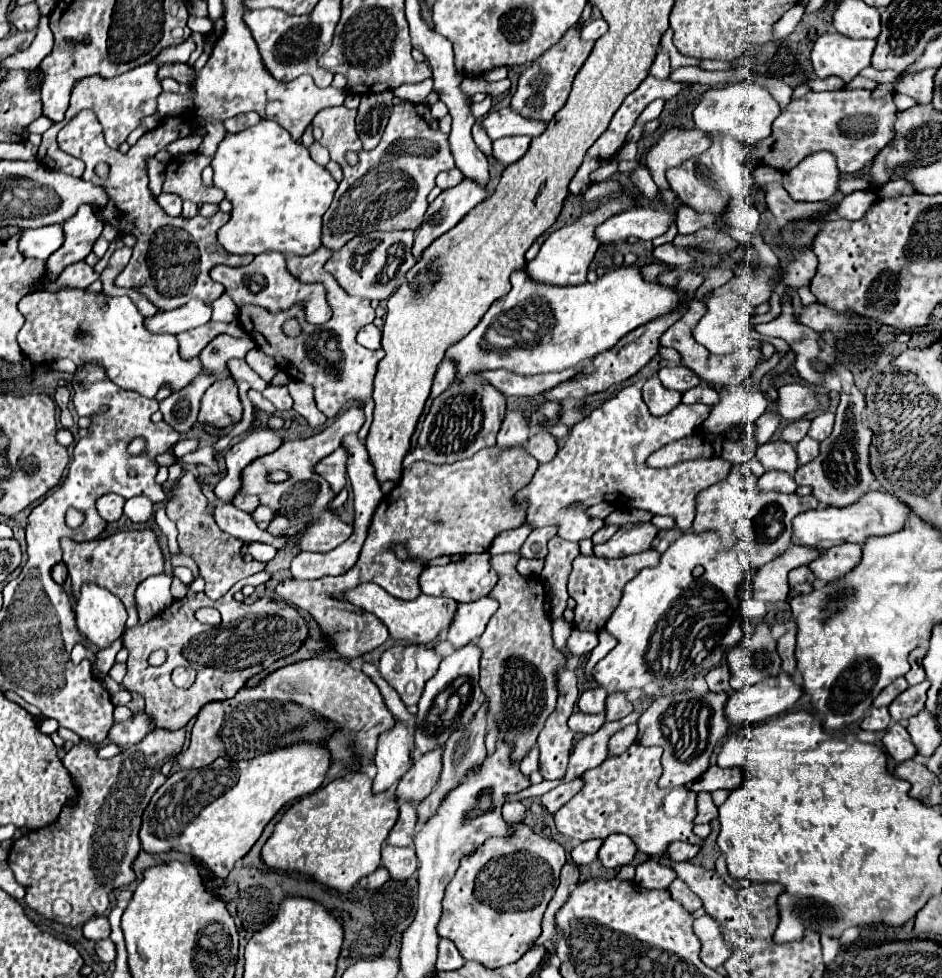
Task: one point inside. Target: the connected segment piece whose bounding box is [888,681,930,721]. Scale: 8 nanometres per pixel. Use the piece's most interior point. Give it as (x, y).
(911, 702)

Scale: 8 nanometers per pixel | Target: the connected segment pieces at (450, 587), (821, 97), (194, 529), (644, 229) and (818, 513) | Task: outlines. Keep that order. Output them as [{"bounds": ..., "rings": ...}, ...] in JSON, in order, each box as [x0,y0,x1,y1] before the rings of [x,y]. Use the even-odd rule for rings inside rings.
[{"bounds":[418,553,498,603],"rings":[[[490,553],[466,555],[462,561],[452,561],[446,567],[426,567],[418,579],[420,591],[424,595],[450,597],[456,603],[470,603],[470,601],[478,601],[480,597],[486,597],[496,585],[496,581],[498,581],[498,573],[490,567]]]},{"bounds":[754,89,898,173],"rings":[[[838,89],[828,93],[806,93],[800,99],[792,99],[772,127],[772,135],[760,141],[754,151],[756,163],[764,163],[782,173],[796,167],[804,157],[816,151],[830,151],[836,155],[840,173],[856,173],[870,165],[876,153],[894,139],[898,107],[892,95],[874,99],[866,89]]]},{"bounds":[166,471,266,599],"rings":[[[186,471],[178,479],[178,483],[174,485],[174,495],[166,503],[166,513],[168,513],[168,517],[178,527],[178,545],[180,545],[180,551],[184,555],[190,555],[196,561],[198,573],[206,581],[204,593],[210,599],[220,599],[224,593],[228,593],[228,589],[236,581],[240,581],[244,577],[250,577],[254,573],[264,571],[266,563],[258,563],[258,561],[244,563],[244,559],[240,555],[240,549],[242,549],[244,541],[240,541],[240,539],[224,533],[216,525],[214,517],[206,511],[206,507],[208,507],[208,503],[204,499],[202,491],[200,491],[200,485],[196,483],[196,477],[190,471]]]},{"bounds":[596,207,676,243],"rings":[[[636,207],[636,209],[624,211],[620,215],[614,215],[608,221],[604,221],[596,229],[596,235],[598,235],[598,241],[602,241],[602,243],[618,243],[618,241],[626,241],[630,237],[636,237],[642,241],[652,241],[652,239],[664,235],[672,223],[676,223],[674,209]]]},{"bounds":[792,491,912,551],"rings":[[[872,491],[862,495],[856,503],[848,507],[822,507],[796,515],[796,519],[792,521],[792,543],[814,547],[818,551],[826,551],[842,543],[862,543],[866,537],[872,535],[888,535],[900,531],[900,527],[904,527],[910,513],[912,511],[904,507],[904,503],[900,503],[896,497],[888,493]]]}]

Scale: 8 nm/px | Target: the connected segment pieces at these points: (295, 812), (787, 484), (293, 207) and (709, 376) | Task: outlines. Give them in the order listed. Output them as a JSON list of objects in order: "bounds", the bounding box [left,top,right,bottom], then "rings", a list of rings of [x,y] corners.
[{"bounds":[262,771,398,891],"rings":[[[358,771],[350,779],[334,779],[326,787],[316,789],[312,795],[300,799],[294,807],[290,807],[282,821],[276,825],[272,837],[262,847],[262,861],[274,869],[282,871],[302,871],[316,881],[334,887],[338,891],[350,891],[352,885],[370,875],[380,865],[380,849],[386,841],[390,829],[398,819],[398,803],[394,795],[374,795],[372,779]]]},{"bounds":[758,471,798,493],"rings":[[[766,471],[758,479],[758,485],[760,485],[760,489],[780,491],[780,493],[794,493],[798,489],[794,477],[788,475],[788,473],[784,473],[784,471]]]},{"bounds":[212,121,338,255],"rings":[[[260,121],[258,125],[244,129],[236,135],[228,133],[224,141],[218,145],[218,151],[212,161],[214,169],[214,185],[226,193],[226,199],[232,203],[230,221],[218,231],[220,245],[236,255],[252,253],[260,255],[268,249],[280,251],[284,255],[310,255],[320,247],[320,231],[322,231],[322,215],[332,203],[332,195],[338,183],[332,175],[318,163],[312,161],[308,149],[302,143],[290,139],[290,133],[274,121]]]},{"bounds":[660,301,762,387],"rings":[[[694,301],[690,303],[688,311],[662,335],[660,339],[660,345],[662,347],[672,347],[676,349],[680,355],[682,355],[682,363],[692,369],[702,381],[706,381],[708,385],[718,385],[718,387],[732,387],[732,385],[740,385],[748,373],[754,369],[754,365],[760,361],[762,353],[758,349],[738,349],[734,351],[732,355],[712,355],[708,351],[704,351],[704,347],[700,347],[694,339],[692,339],[692,327],[698,323],[698,311],[704,311],[704,305],[700,301]]]}]

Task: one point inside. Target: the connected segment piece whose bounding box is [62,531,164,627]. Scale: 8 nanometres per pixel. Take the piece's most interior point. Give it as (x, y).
(121, 562)

